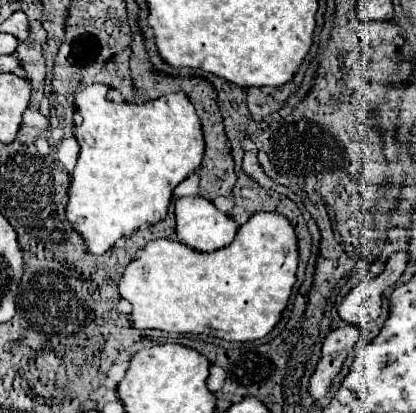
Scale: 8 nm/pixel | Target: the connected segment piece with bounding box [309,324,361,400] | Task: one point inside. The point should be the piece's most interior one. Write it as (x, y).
(336, 347)

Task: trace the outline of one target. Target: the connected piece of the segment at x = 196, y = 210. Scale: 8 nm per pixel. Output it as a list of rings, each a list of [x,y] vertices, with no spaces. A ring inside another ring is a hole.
[[[187,196],[175,202],[175,218],[177,218],[177,238],[179,242],[199,250],[199,252],[213,252],[219,248],[229,246],[231,240],[237,238],[239,224],[229,216],[215,208],[215,204],[203,196]]]

